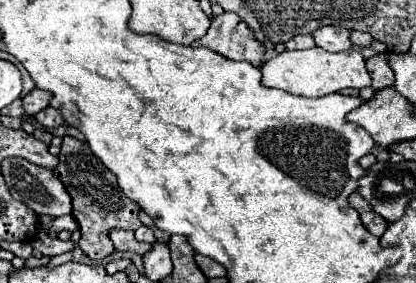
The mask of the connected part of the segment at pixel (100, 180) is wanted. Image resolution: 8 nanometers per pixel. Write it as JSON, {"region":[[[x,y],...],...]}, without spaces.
{"region":[[[64,136],[58,158],[60,158],[60,164],[54,170],[54,174],[62,180],[68,194],[72,196],[72,204],[74,204],[72,214],[80,224],[82,236],[78,242],[60,242],[60,240],[48,238],[48,234],[40,230],[32,246],[40,250],[44,256],[56,256],[56,254],[70,252],[74,248],[82,248],[90,258],[102,260],[114,252],[114,244],[110,242],[110,230],[116,230],[116,228],[136,230],[140,226],[140,220],[138,220],[140,208],[136,202],[132,202],[130,198],[122,194],[120,186],[116,184],[116,176],[90,152],[86,142]]]}

